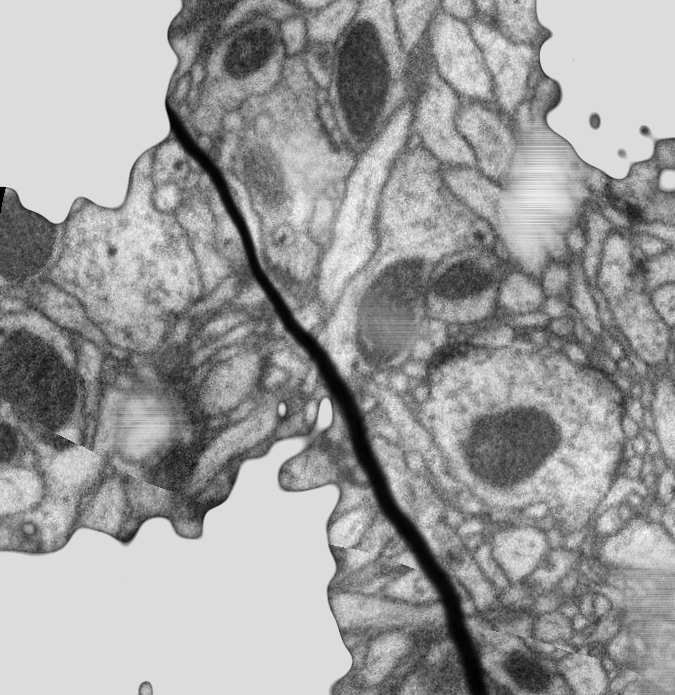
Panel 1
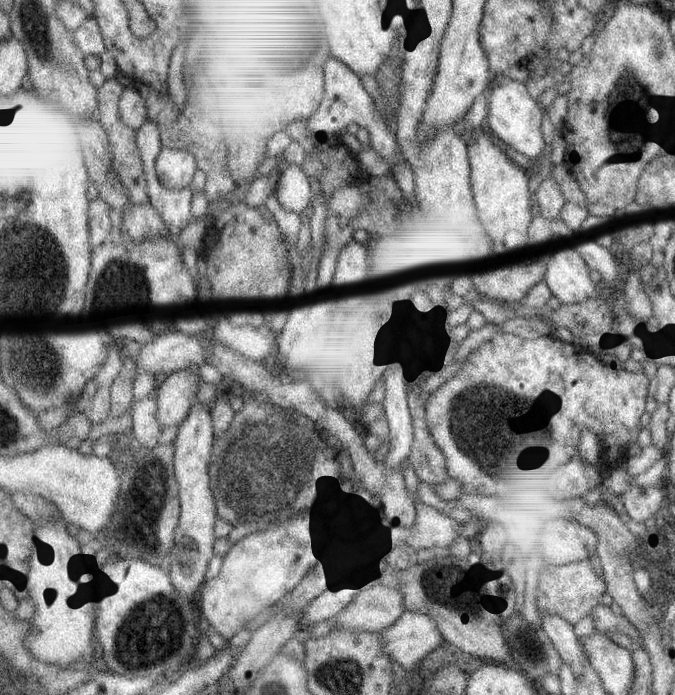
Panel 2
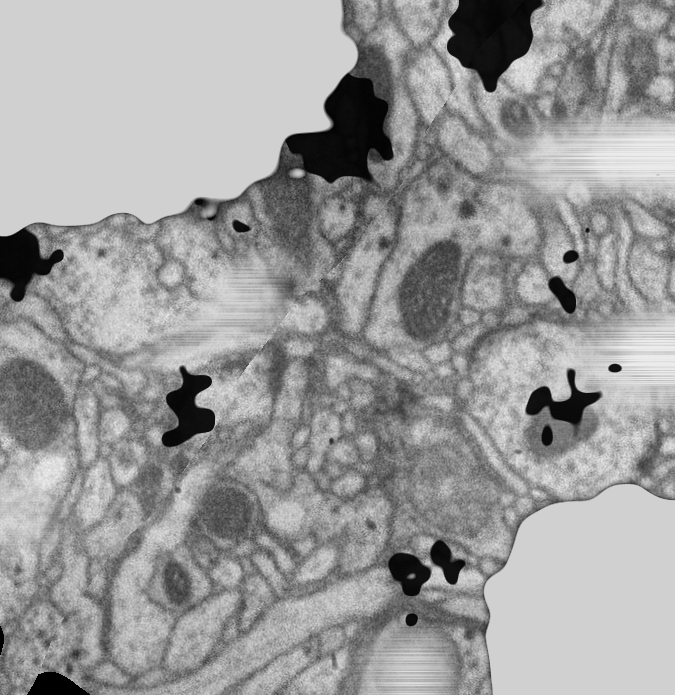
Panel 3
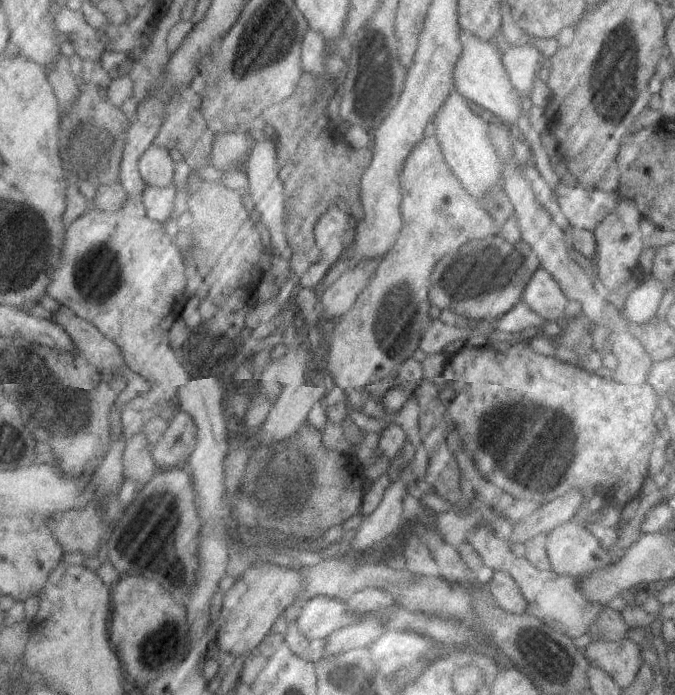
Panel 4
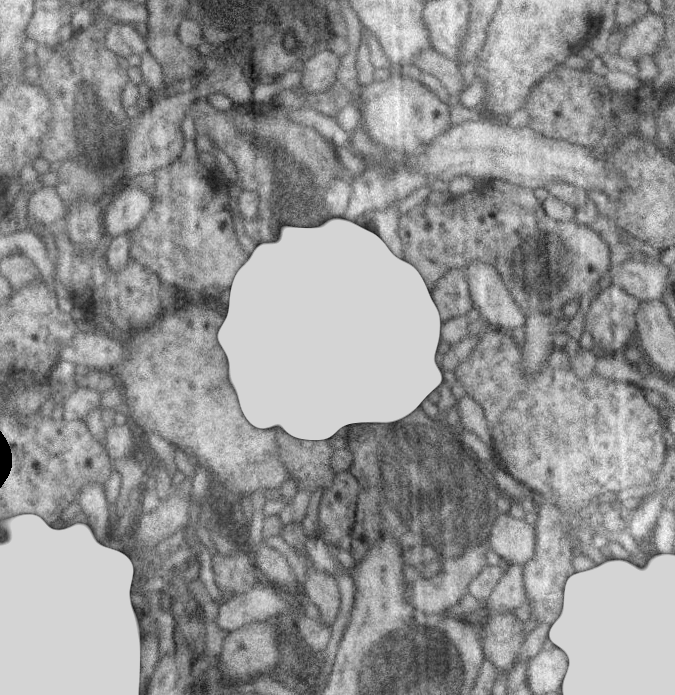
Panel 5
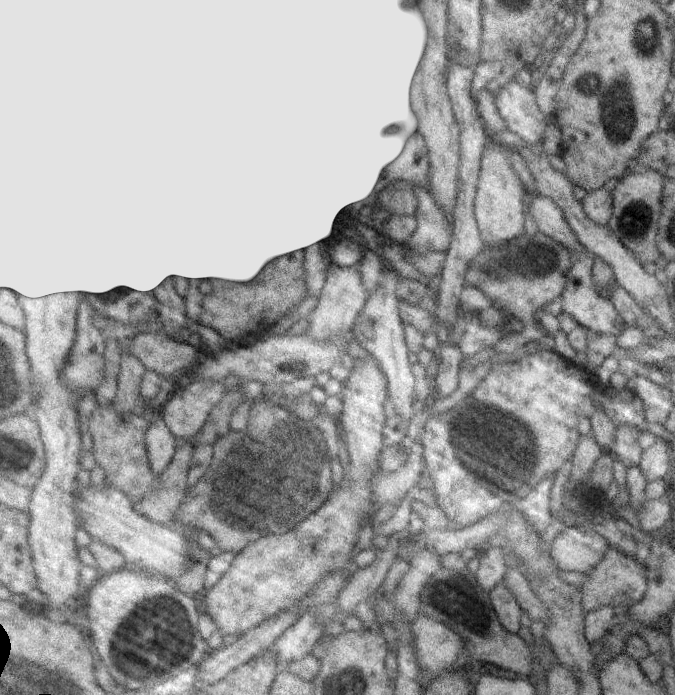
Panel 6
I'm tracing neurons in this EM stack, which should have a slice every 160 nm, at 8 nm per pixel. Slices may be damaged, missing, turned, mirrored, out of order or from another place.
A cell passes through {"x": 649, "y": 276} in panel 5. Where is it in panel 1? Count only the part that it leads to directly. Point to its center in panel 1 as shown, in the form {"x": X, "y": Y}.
{"x": 674, "y": 304}

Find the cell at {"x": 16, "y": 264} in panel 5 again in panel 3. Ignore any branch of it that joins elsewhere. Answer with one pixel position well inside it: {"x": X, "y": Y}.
{"x": 33, "y": 306}

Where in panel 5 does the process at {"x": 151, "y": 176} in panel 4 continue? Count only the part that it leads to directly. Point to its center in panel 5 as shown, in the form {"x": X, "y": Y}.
{"x": 123, "y": 214}

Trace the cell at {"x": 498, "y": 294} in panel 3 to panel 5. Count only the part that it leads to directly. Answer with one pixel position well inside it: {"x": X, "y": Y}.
{"x": 451, "y": 298}

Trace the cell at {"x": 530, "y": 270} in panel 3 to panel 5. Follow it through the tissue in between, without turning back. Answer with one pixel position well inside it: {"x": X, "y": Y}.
{"x": 492, "y": 296}

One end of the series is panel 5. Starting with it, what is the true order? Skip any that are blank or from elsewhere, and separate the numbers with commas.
5, 3, 1, 4, 2, 6

